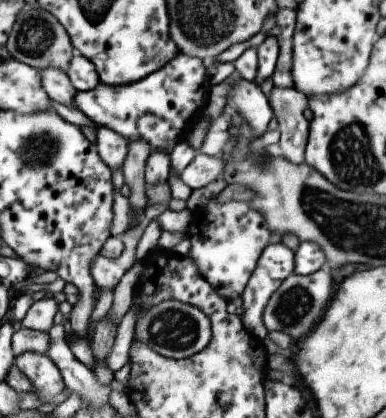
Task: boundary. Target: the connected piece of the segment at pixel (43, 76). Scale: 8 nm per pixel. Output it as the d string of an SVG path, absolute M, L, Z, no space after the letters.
M46 67L44 69L38 69L38 77L40 77L40 85L42 91L48 95L52 101L68 107L68 109L74 109L74 93L76 90L72 87L68 76L60 69L52 69L52 67Z

